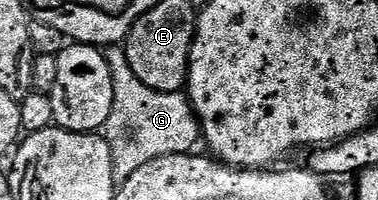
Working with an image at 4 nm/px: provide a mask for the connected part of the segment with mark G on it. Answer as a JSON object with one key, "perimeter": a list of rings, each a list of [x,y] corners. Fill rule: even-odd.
{"perimeter":[[[109,46],[106,54],[112,74],[112,90],[108,119],[102,131],[112,144],[112,164],[117,180],[128,179],[130,173],[134,173],[134,169],[142,169],[146,161],[167,155],[189,154],[195,148],[192,146],[201,142],[202,132],[187,94],[179,91],[155,91],[150,89],[150,85],[138,81],[138,73],[130,69],[130,61],[123,46]]]}

